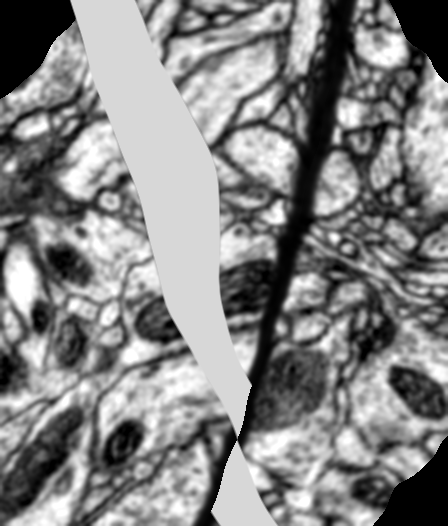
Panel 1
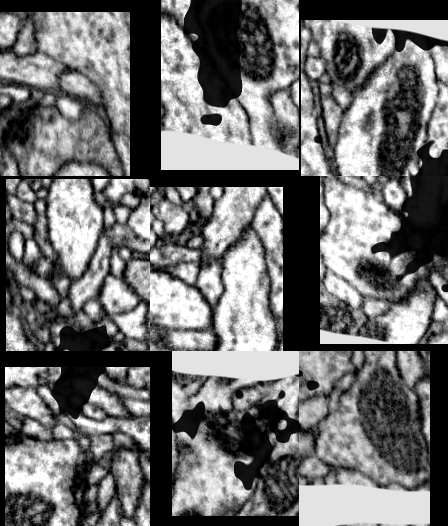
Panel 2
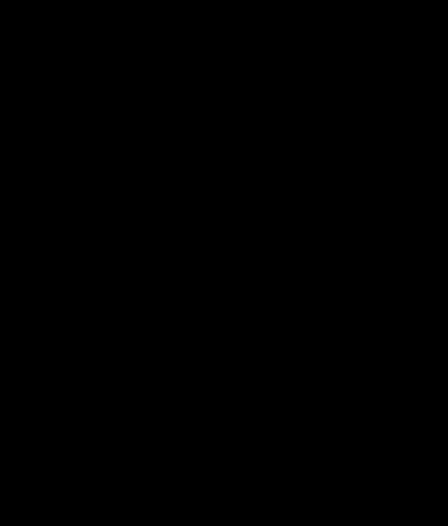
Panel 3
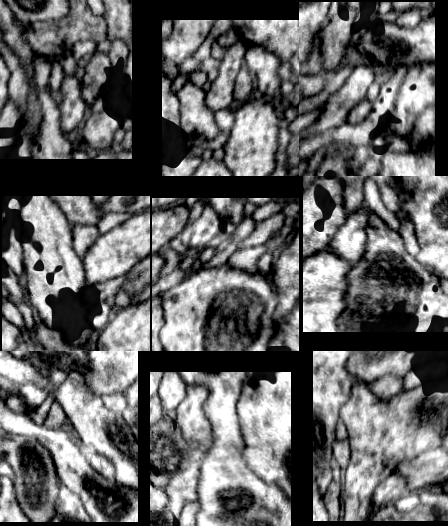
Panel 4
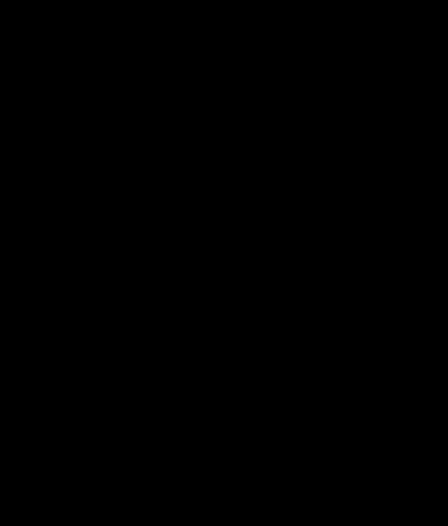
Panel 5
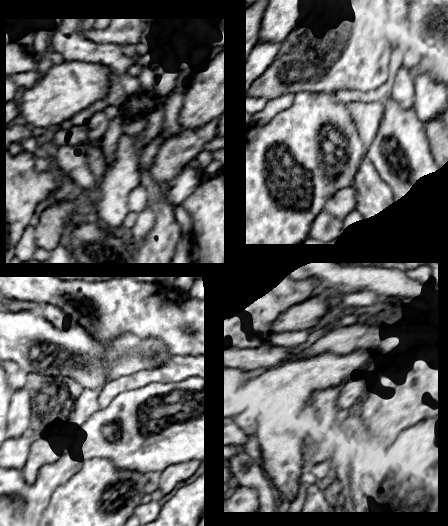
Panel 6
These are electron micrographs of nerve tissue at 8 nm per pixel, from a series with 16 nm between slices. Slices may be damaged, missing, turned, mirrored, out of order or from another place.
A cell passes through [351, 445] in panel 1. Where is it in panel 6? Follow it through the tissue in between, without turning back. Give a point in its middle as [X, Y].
[369, 119]

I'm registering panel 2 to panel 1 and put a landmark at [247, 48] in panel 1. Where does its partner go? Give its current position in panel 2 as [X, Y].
[260, 261]

